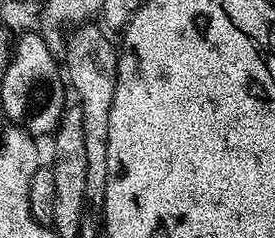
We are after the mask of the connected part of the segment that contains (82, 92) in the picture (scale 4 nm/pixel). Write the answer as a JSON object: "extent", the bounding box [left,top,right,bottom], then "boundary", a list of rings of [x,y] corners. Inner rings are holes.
{"extent":[65,23,119,207],"boundary":[[[88,23],[78,26],[65,41],[65,81],[70,92],[71,89],[75,92],[74,100],[81,107],[85,123],[85,191],[87,204],[91,207],[102,206],[109,175],[109,107],[113,105],[115,72],[119,62],[116,46],[111,46],[106,36],[110,37],[98,24]]]}

